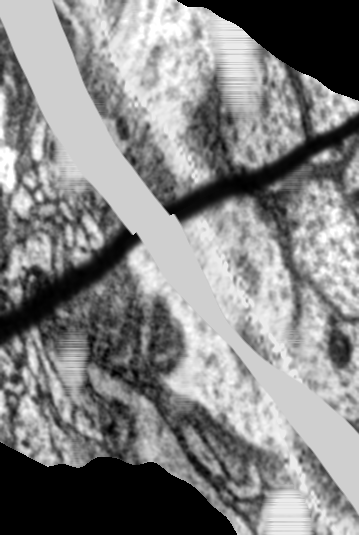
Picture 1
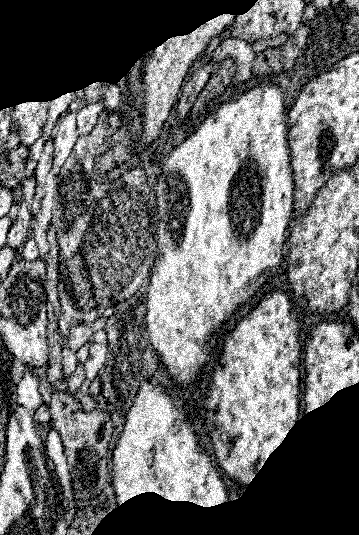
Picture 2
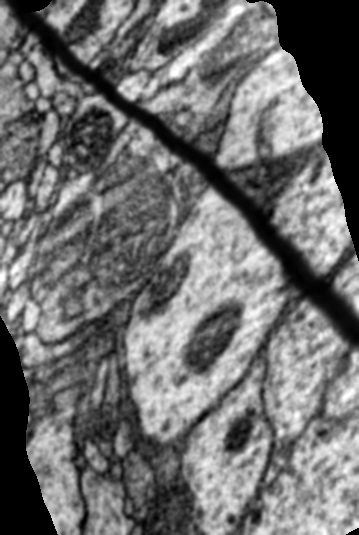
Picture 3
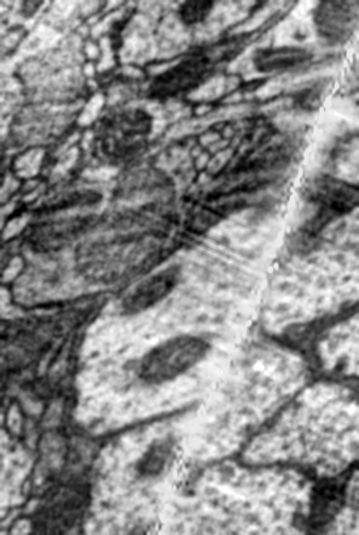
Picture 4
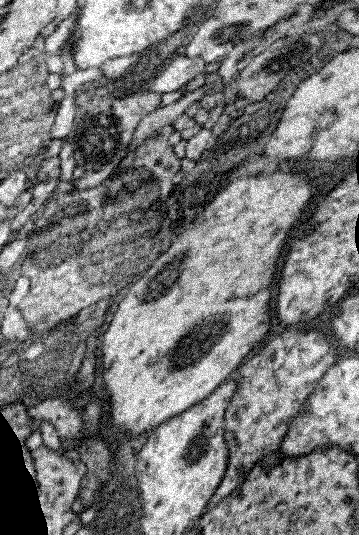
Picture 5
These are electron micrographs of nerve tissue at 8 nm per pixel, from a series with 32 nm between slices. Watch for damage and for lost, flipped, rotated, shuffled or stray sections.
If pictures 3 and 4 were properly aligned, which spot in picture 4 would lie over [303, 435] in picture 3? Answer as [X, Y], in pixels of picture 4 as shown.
[210, 468]

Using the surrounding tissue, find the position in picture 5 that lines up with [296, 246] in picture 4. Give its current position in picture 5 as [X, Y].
[292, 234]

